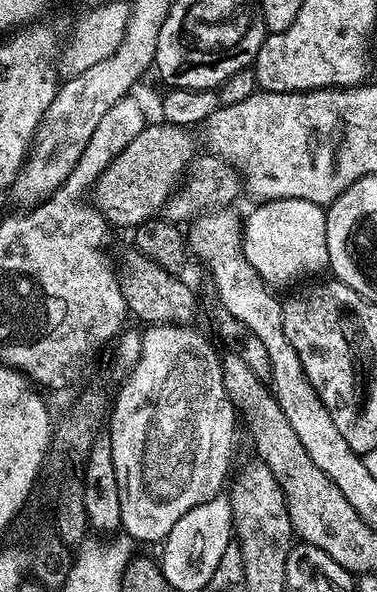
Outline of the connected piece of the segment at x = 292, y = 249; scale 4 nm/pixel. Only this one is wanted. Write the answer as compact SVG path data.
M304 199L264 201L244 221L243 252L273 288L324 271L328 264L327 216L324 207Z

